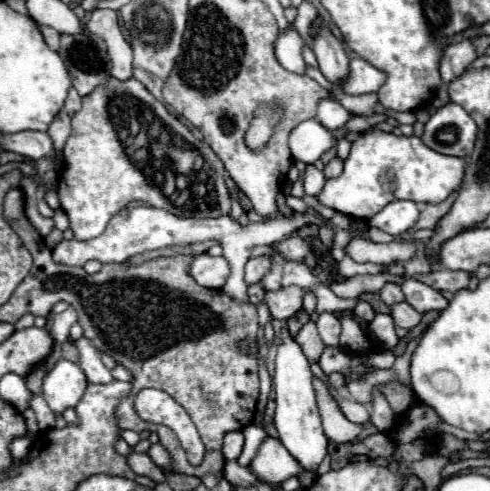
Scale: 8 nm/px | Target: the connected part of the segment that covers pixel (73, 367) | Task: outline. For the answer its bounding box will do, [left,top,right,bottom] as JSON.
[42,359,86,415]

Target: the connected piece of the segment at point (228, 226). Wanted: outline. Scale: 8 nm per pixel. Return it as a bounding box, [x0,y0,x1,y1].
[52,207,320,303]

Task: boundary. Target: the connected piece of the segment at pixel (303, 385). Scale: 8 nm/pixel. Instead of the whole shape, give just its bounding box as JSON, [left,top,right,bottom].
[274,329,328,473]

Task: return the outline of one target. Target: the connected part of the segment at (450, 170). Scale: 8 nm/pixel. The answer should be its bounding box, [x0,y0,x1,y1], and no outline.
[318,125,464,221]

